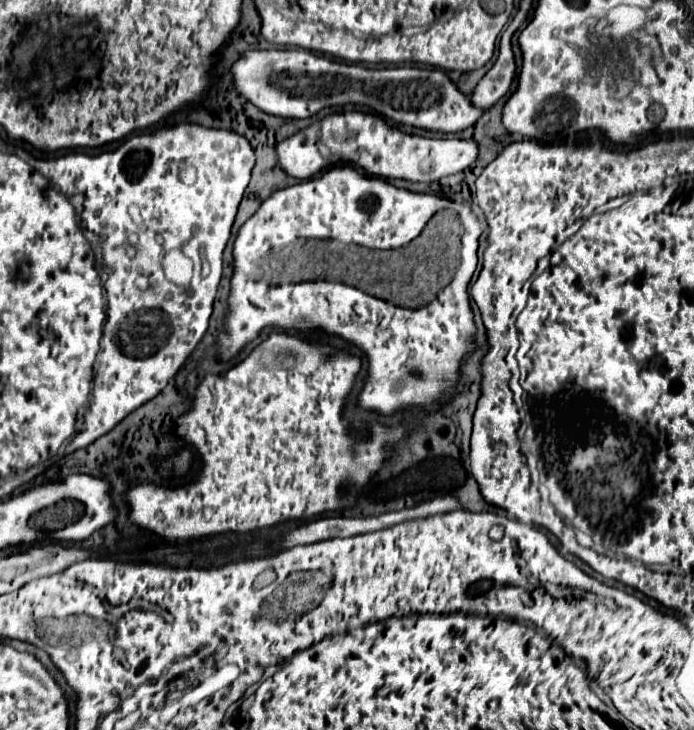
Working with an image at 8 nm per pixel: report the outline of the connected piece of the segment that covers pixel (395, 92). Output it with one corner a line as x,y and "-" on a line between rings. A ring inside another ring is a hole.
250,50
242,60
232,66
234,84
244,98
248,98
262,112
270,112
282,118
312,118
320,110
330,106
346,106
346,104
362,104
372,112
388,118
396,124
414,126
440,134
456,134
476,124
482,116
480,108
474,108
466,94
458,92
458,88
450,82
450,78
442,70
424,70
424,68
380,68
368,70
356,64
334,62
324,56
314,56
308,50

